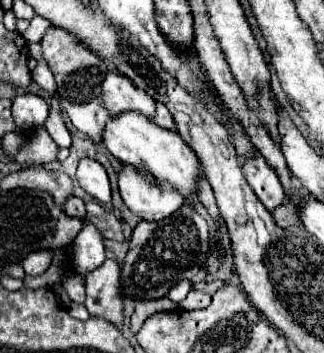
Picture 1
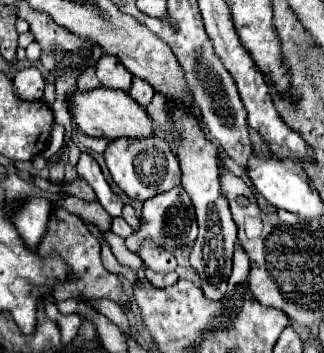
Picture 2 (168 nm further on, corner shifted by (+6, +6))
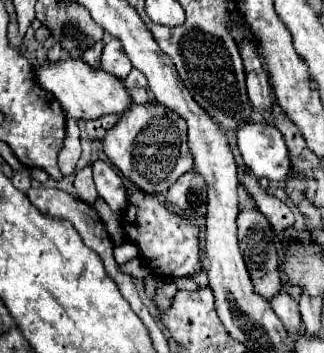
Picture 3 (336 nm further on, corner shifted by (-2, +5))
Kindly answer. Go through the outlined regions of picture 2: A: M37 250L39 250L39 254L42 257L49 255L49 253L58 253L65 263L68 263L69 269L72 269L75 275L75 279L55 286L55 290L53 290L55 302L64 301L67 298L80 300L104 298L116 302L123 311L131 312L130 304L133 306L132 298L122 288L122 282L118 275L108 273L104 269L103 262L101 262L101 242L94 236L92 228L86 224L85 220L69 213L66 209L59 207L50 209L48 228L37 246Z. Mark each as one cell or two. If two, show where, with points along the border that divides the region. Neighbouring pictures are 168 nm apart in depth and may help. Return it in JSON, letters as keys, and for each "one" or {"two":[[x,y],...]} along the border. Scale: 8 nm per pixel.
{"A":"one"}

